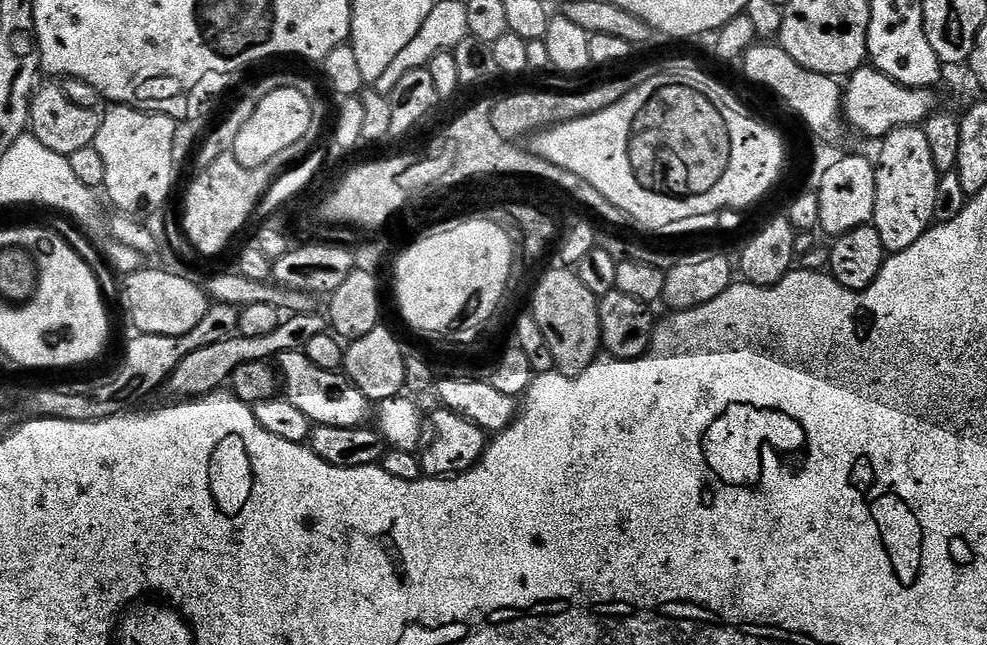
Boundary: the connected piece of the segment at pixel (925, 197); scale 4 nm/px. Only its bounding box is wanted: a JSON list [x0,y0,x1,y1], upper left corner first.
[871,127,941,254]

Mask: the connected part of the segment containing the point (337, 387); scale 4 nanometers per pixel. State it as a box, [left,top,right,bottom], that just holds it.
[274,350,374,428]

